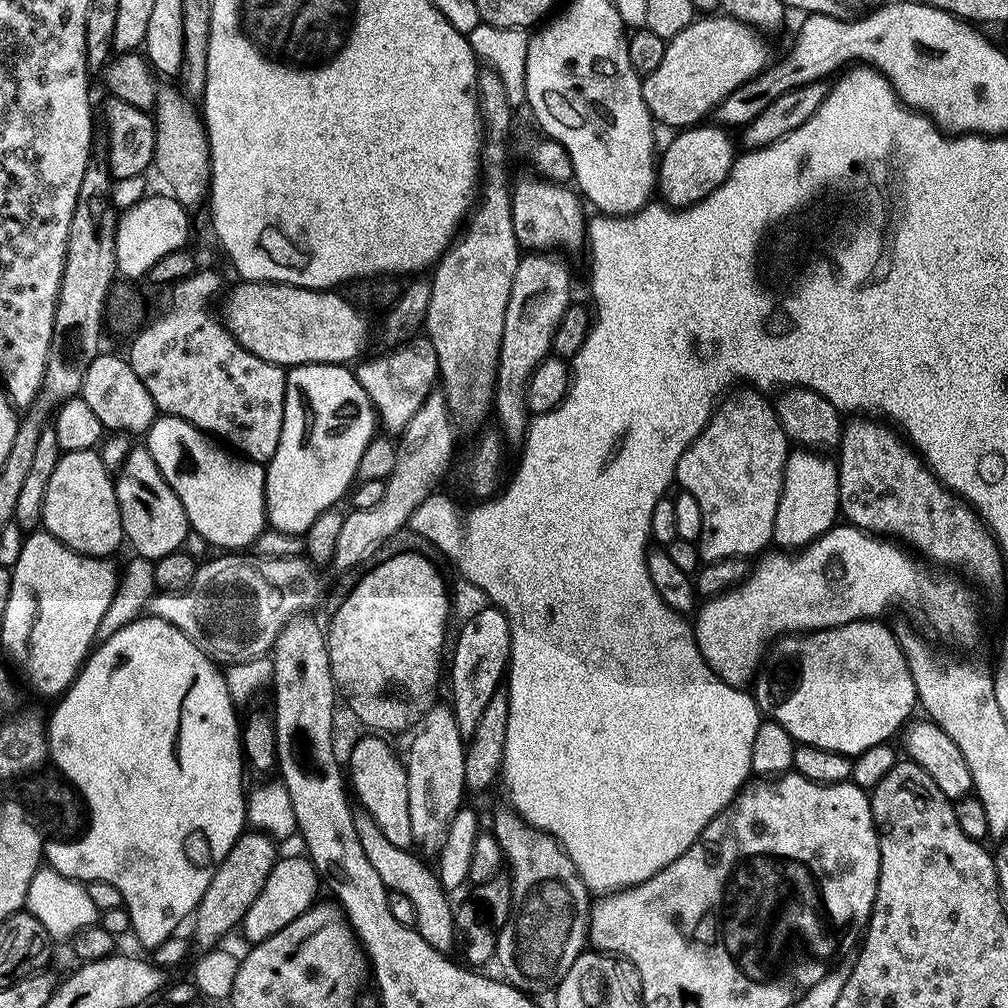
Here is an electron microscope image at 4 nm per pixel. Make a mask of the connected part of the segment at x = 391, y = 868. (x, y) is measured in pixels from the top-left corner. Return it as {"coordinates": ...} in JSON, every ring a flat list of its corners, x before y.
{"coordinates":[[356,810,353,811,352,817,354,830,358,830,358,842,362,842,362,851,366,853,366,858,370,858,370,866,374,866,374,871,378,873,378,878,382,878,384,887,389,893,404,897,412,904,416,932,420,933,423,940,434,949,449,953,455,947,455,911,437,873,429,871,415,851,394,846,394,842,390,842,390,838,382,834,370,813]]}

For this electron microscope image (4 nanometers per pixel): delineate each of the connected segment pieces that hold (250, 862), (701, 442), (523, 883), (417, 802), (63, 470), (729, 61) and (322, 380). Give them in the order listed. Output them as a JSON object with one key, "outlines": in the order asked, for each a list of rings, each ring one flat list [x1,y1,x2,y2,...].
{"outlines":[[[248,830,241,833,230,853,219,864,218,870,210,880,206,893,199,900,199,906,192,915,194,922,193,947,199,953,206,953,217,947,220,937,226,935,235,925,243,921,250,906,257,900,265,885,270,870,276,864,278,853,275,841,260,831]],[[736,390,725,395,709,418,708,425,696,435,682,458,678,458,675,483,680,484,683,491,694,494,698,506,702,506,702,534,698,541,701,561,735,556,752,558,755,552,763,553,773,543,774,518,784,489,790,441,782,430,782,422,778,422,773,401,764,396,767,395,760,390]],[[505,810,501,816,494,817,490,832,500,843,512,881,512,912,507,915,496,937,495,963,500,964,504,971,503,979,522,993,541,994,555,989,589,943,588,919,592,913,590,890,578,874,574,862,570,862,564,847,552,836,530,826,515,812]],[[438,702,420,721,418,731,406,756,410,834,419,851,439,853,453,818,463,807,466,784,464,776,466,742,458,730,451,705]],[[87,448,61,455,50,478,50,486,46,486,40,519,43,531,60,540,70,550,83,556,108,558,119,544,125,543,124,527,118,510,113,473,108,473,98,453]],[[716,14,701,15,682,34,667,41,662,63,643,77,642,98,646,98,646,106,661,125,669,124,672,130,690,128,711,117,738,86,769,67,768,44,757,29,727,14,712,15]],[[308,363,293,365,286,372,285,402,283,404,283,424,281,426,280,438,277,448,271,459,265,465,266,486,264,487,264,497,266,498,267,516,269,527,273,531,290,533,292,535,303,535,307,533,310,526,318,516,328,508,333,508,338,504,338,500,351,489,353,482,357,479,358,463,361,462,362,453,372,439,375,439,378,428,377,413,372,405,369,396,360,386,355,373,347,366,340,364]]]}

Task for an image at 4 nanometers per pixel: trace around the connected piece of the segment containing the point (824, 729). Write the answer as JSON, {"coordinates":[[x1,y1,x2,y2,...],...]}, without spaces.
{"coordinates":[[876,618,855,620,854,622,846,622,842,626,820,628,816,632,789,634,779,637,778,642,769,647,760,665,760,671,754,677,754,695,756,705,760,708,761,713,767,719,778,722,778,726,785,728,792,735,792,739,799,743,818,746,822,750,838,750,842,754,853,758,866,750,870,750,870,746,889,743,893,739,891,736,896,731,897,735,913,719,914,713,912,711,917,711,918,701,914,690,914,678,910,676,910,666,902,654,902,646,896,641,895,631,891,627,887,628,886,625,880,623,884,622]]}

